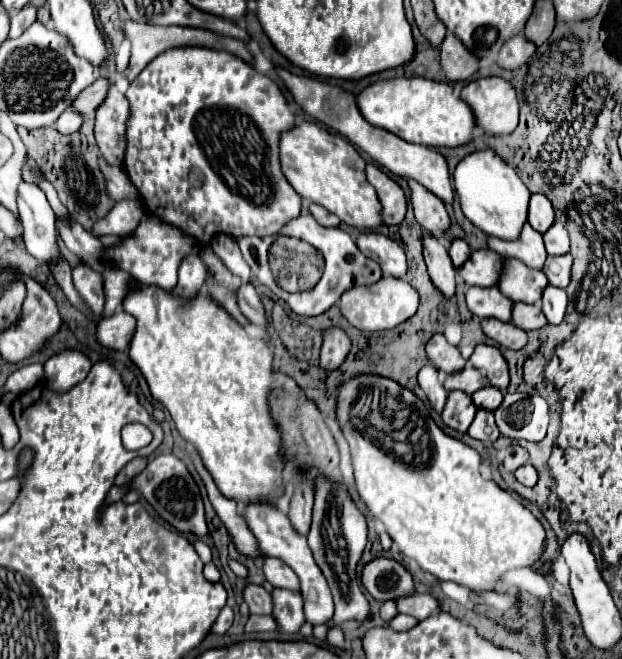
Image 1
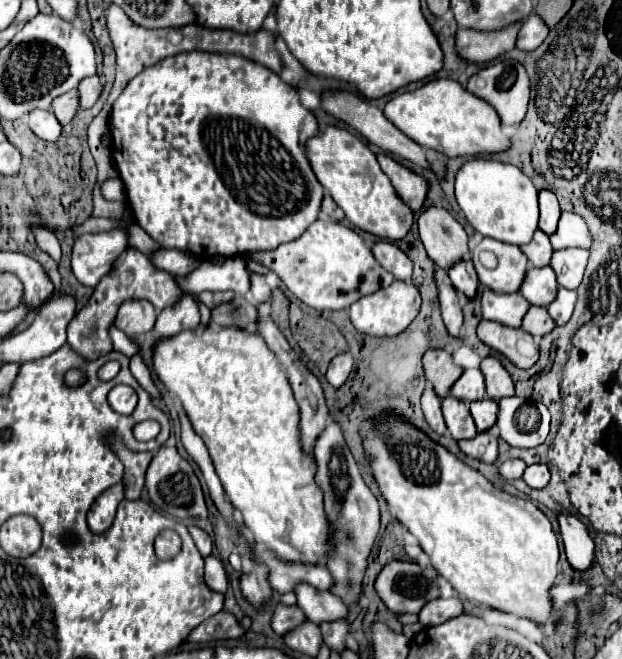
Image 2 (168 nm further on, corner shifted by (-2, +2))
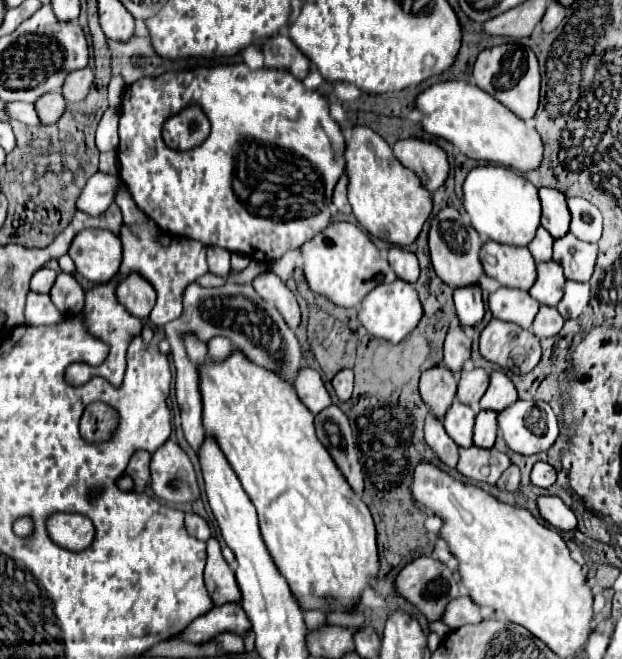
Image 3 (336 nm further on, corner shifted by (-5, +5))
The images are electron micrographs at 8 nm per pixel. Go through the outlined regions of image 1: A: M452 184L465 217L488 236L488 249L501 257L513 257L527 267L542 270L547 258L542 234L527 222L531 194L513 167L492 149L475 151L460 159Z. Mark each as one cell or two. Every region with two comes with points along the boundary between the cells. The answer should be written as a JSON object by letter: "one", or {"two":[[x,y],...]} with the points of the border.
{"A":{"two":[[526,221],[521,226],[519,234],[511,240],[493,235],[488,236]]}}

